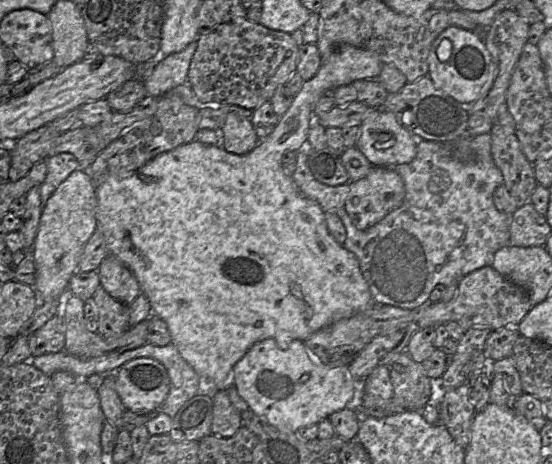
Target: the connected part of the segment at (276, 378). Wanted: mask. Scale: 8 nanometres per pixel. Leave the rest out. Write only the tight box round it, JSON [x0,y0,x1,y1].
[233,338,355,432]

